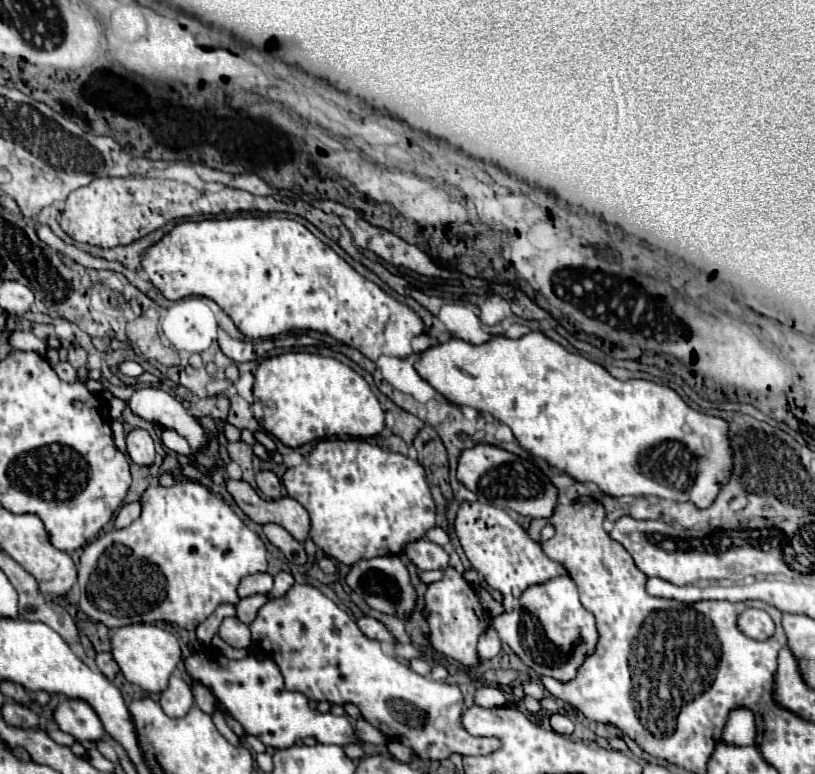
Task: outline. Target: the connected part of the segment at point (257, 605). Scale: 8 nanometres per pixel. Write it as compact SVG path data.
M253 595L247 599L241 599L235 607L237 607L237 619L241 619L243 623L251 623L257 617L257 611L269 601L267 595Z

